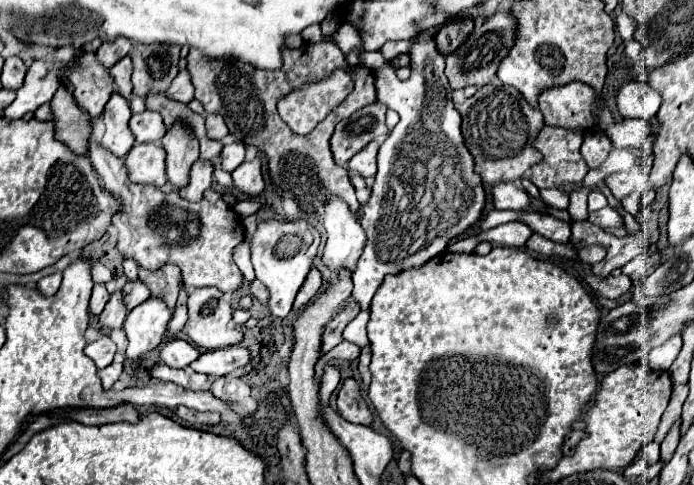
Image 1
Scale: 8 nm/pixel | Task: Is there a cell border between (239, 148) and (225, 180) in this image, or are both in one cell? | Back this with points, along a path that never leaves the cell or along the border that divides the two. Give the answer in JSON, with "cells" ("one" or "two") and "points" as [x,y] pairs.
{"cells":"two","points":[[218,156],[221,159],[222,168],[231,174]]}

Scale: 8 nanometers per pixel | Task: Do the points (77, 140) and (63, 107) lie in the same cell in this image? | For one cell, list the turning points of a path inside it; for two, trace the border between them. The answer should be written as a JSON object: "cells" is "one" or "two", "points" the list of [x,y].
{"cells":"one","points":[[67,124]]}

